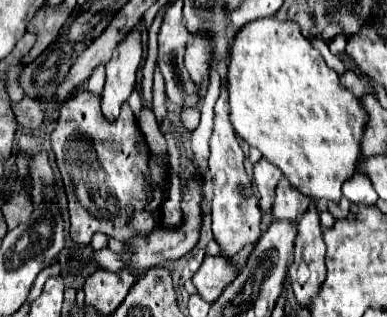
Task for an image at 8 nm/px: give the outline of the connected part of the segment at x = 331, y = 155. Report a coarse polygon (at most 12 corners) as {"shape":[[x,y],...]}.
{"shape":[[247,23],[227,83],[237,135],[337,203],[367,111],[297,23]]}

